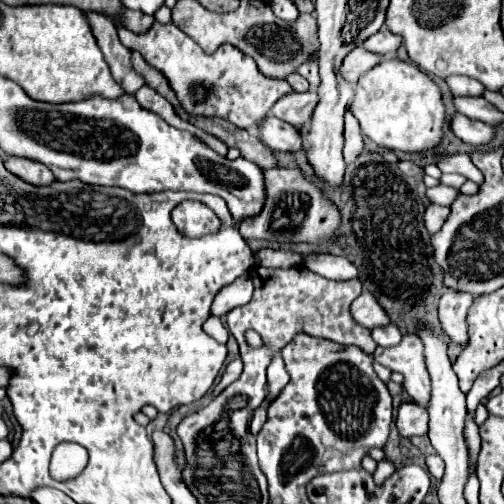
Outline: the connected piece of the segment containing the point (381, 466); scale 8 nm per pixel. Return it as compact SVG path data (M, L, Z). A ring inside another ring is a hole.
M378 462L378 468L374 472L374 482L384 484L384 480L388 480L392 474L394 474L394 466L390 462Z

